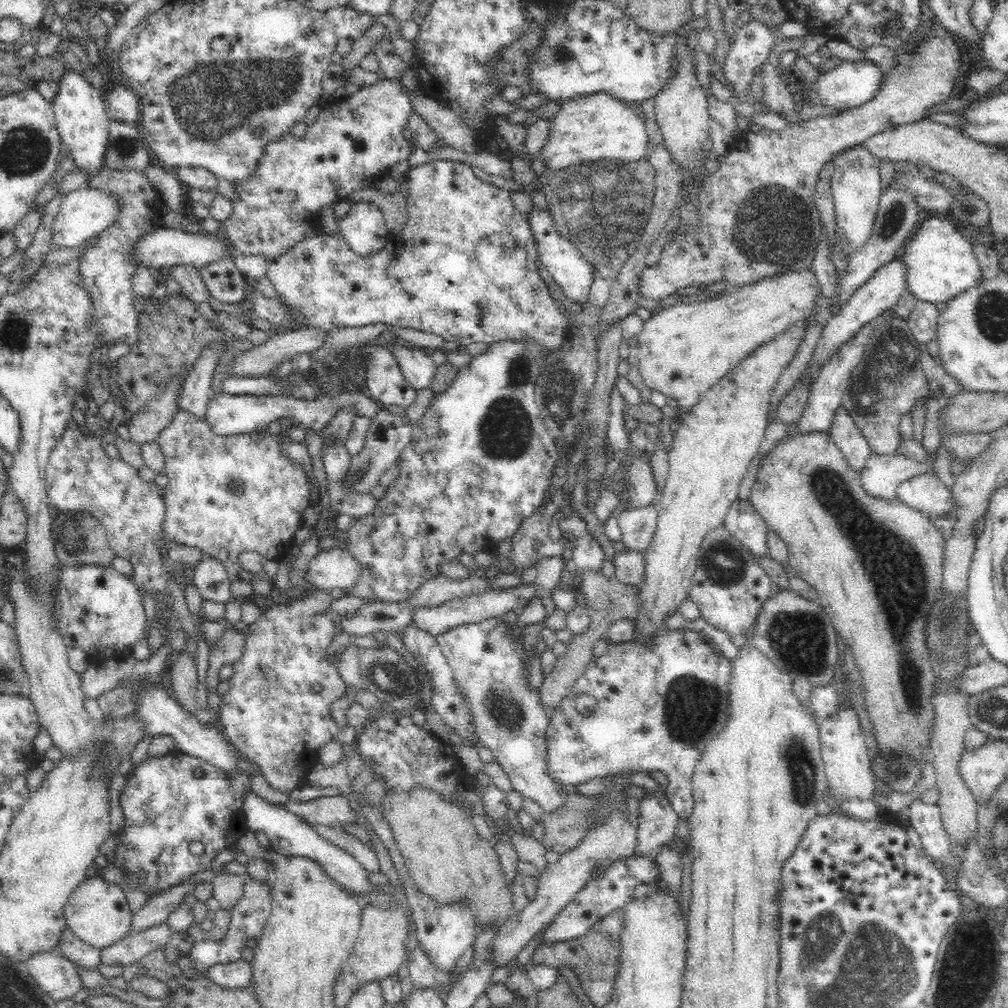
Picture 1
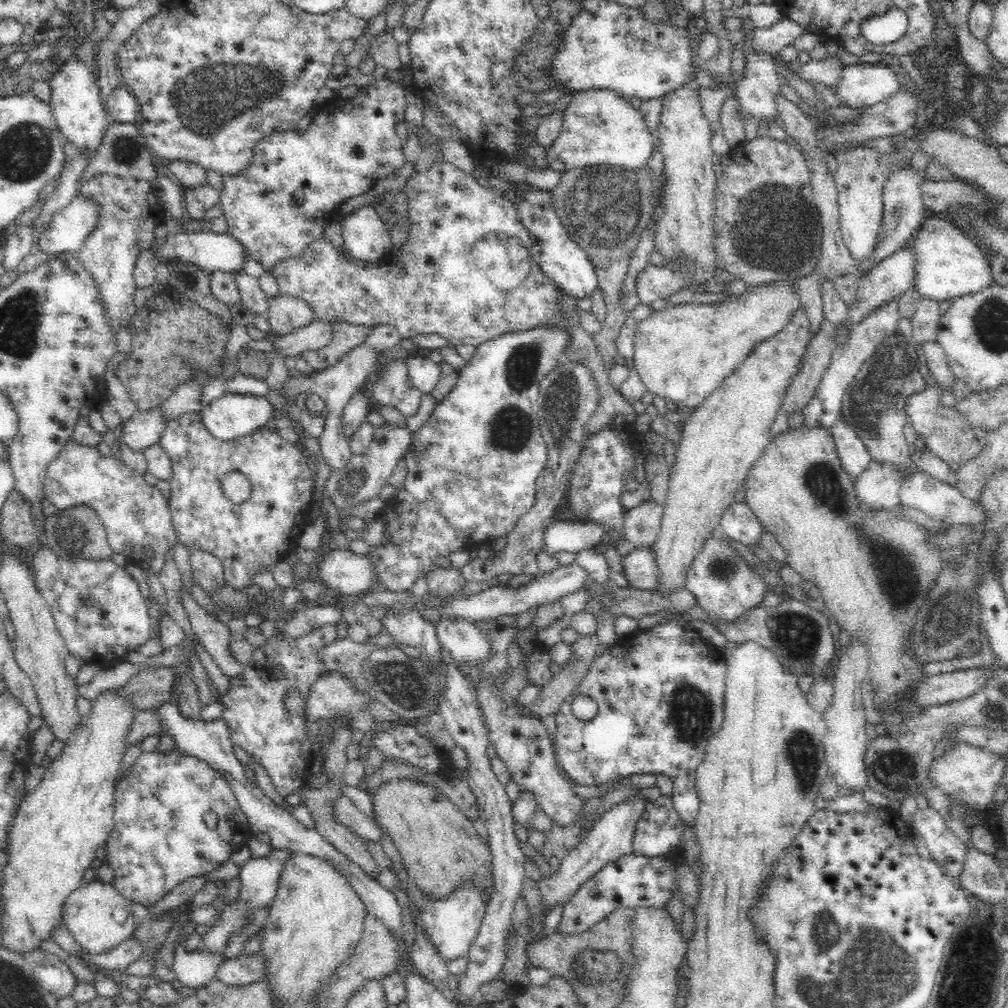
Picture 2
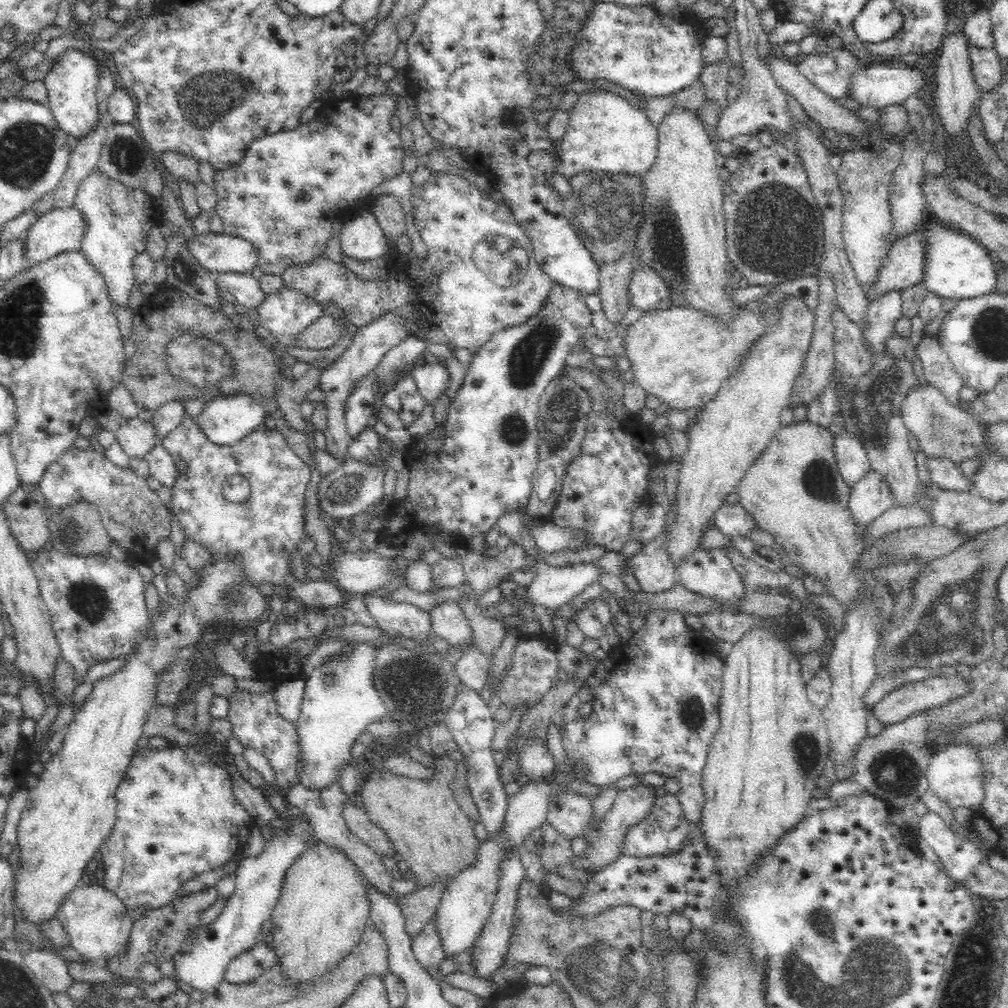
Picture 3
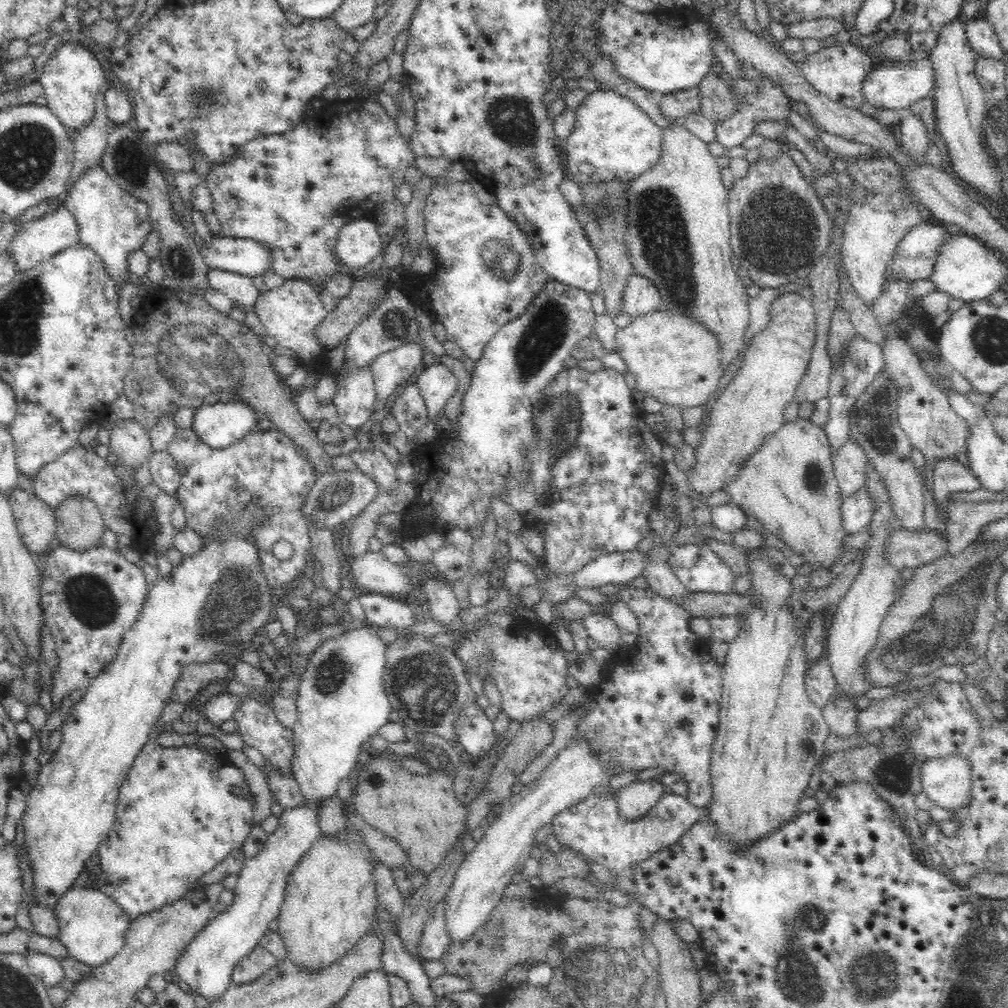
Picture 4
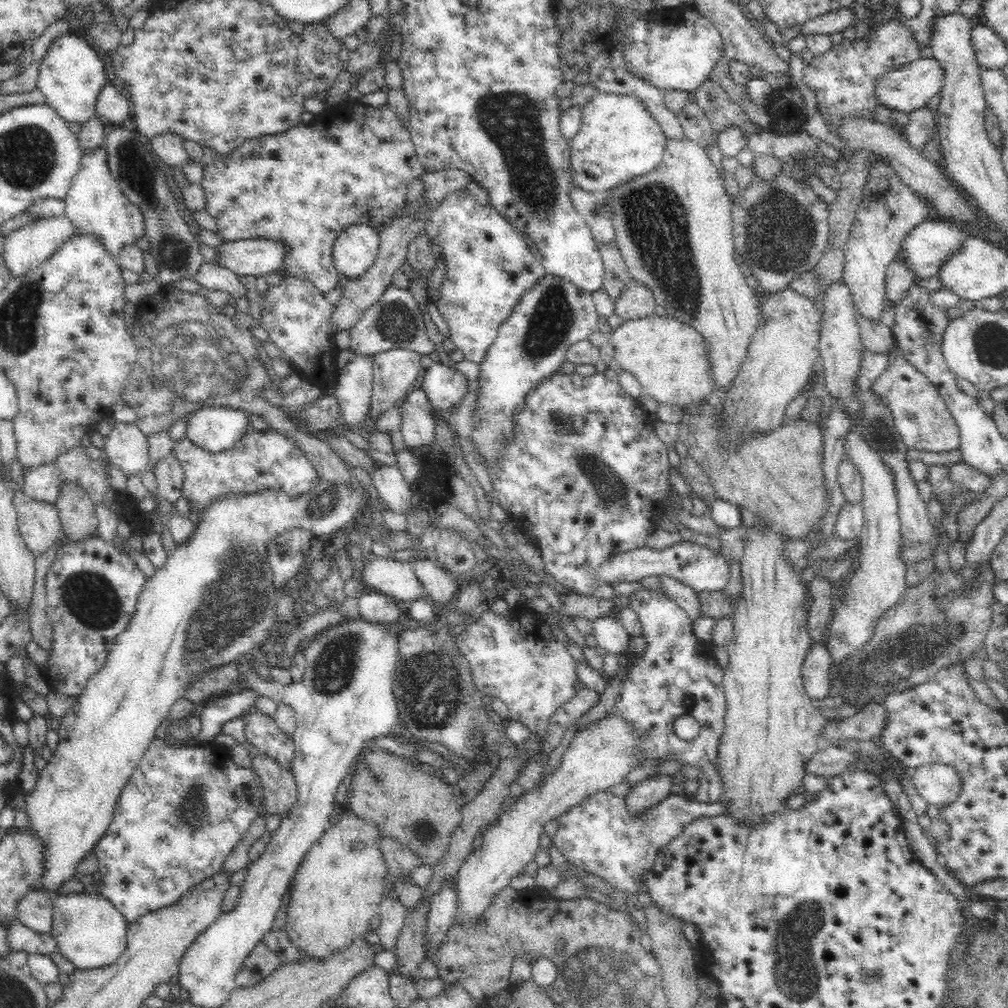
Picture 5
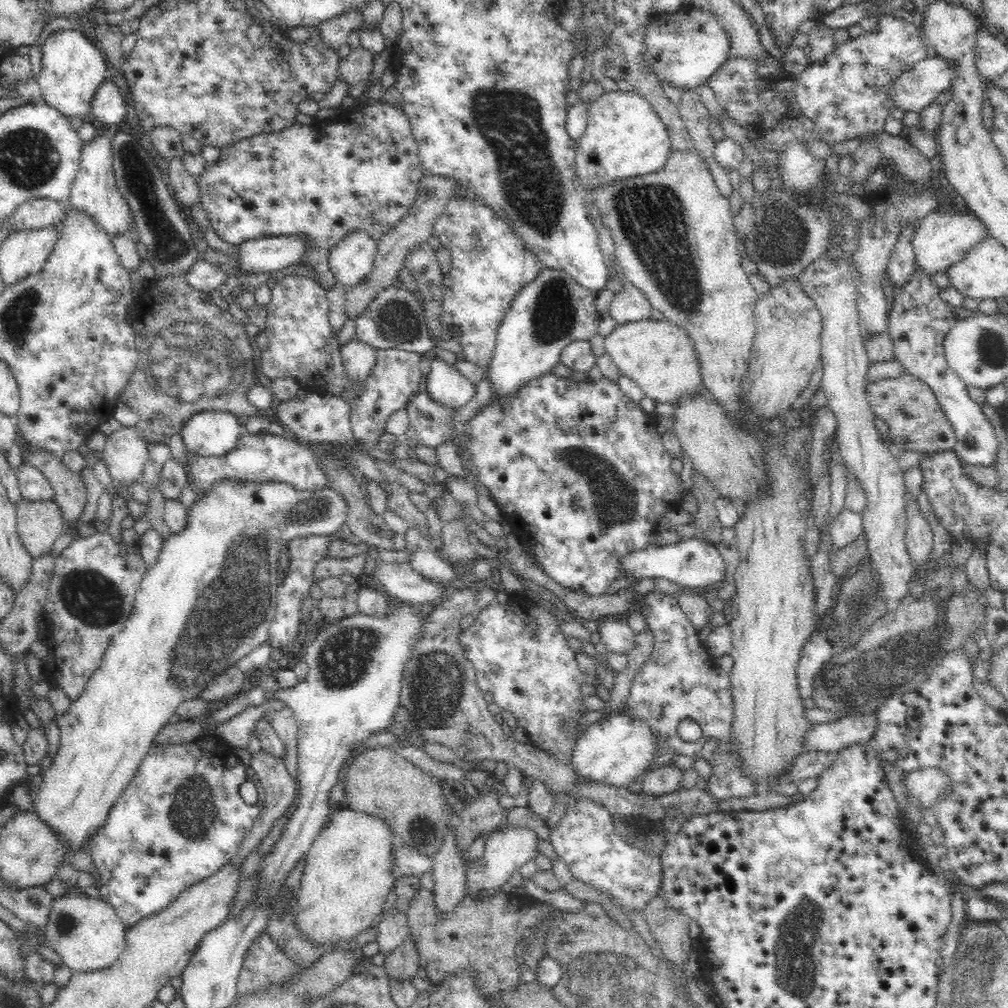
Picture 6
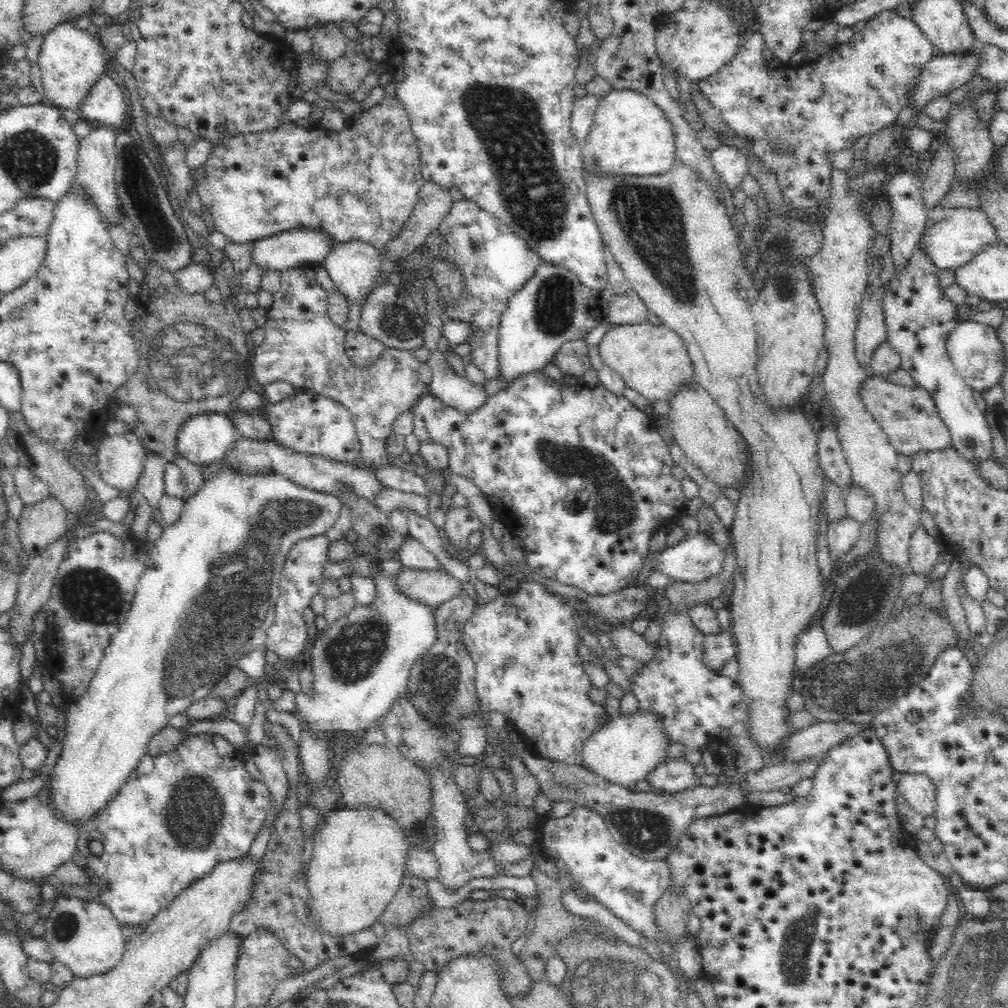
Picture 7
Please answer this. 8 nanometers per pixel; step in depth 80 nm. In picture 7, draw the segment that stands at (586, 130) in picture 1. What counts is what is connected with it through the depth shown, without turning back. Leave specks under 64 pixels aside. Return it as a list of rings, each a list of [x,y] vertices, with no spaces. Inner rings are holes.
[[[612,89],[597,100],[588,136],[581,145],[580,161],[584,174],[598,177],[664,174],[675,160],[674,132],[660,109],[634,90]]]

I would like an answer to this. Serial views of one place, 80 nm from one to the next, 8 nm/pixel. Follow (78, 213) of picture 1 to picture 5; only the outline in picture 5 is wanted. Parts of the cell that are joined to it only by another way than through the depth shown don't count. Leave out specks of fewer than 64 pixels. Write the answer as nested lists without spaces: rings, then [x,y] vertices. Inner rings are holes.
[[[52,215],[42,217],[28,222],[14,232],[8,233],[6,242],[4,242],[4,254],[2,260],[8,264],[8,268],[12,270],[13,278],[16,276],[27,274],[36,270],[40,264],[49,260],[66,242],[70,241],[75,234],[75,226],[68,215]]]

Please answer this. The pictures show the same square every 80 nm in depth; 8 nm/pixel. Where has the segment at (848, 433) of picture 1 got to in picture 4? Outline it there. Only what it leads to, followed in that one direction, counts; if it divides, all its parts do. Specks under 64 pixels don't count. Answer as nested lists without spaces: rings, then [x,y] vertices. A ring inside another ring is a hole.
[[[848,438],[832,455],[836,479],[844,496],[854,494],[866,480],[869,458],[865,450],[852,438]]]

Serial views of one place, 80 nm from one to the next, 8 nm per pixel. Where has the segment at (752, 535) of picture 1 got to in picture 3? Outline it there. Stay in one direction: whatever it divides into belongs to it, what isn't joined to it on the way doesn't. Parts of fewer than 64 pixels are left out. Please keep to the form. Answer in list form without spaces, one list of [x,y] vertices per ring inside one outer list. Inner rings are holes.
[[[742,503],[726,504],[716,512],[715,526],[731,538],[748,538],[759,530],[755,518],[742,506]]]

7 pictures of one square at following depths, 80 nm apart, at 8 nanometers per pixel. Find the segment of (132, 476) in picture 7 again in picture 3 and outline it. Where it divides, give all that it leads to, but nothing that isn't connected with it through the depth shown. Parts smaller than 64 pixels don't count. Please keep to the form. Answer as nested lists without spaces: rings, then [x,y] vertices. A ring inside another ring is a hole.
[[[137,416],[122,419],[115,437],[128,457],[144,457],[153,446],[158,444],[153,419],[142,420]]]

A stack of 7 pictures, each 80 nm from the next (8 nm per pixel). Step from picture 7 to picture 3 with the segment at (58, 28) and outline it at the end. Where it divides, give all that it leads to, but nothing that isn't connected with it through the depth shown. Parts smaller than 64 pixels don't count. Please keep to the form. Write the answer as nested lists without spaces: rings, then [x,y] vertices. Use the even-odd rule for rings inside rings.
[[[68,48],[59,57],[58,62],[45,75],[48,89],[47,105],[60,127],[67,136],[78,138],[79,142],[92,135],[100,126],[100,105],[97,99],[99,69],[96,60],[88,53]]]

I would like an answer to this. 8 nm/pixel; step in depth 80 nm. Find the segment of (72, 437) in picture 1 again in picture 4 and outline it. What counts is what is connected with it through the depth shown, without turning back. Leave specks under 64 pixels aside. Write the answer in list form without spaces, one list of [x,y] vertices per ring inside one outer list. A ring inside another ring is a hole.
[[[78,444],[69,448],[64,454],[61,454],[56,460],[49,462],[38,472],[38,477],[31,480],[32,494],[44,501],[44,504],[52,507],[54,510],[70,496],[82,496],[91,500],[101,512],[106,530],[110,530],[112,534],[116,536],[122,536],[126,534],[130,538],[129,547],[133,548],[140,555],[148,550],[152,550],[154,547],[154,538],[156,534],[160,534],[160,520],[156,516],[156,510],[154,510],[154,502],[146,496],[144,492],[144,486],[136,480],[132,480],[132,476],[129,475],[131,471],[120,478],[116,474],[116,468],[112,466],[112,462],[109,462],[106,458],[98,456],[98,454],[89,450],[89,447]]]

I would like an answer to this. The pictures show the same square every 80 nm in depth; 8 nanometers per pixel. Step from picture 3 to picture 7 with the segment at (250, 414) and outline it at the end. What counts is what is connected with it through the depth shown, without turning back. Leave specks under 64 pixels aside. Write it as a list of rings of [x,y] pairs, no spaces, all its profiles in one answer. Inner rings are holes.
[[[222,412],[194,415],[177,434],[176,450],[192,464],[221,459],[236,444],[236,425]]]

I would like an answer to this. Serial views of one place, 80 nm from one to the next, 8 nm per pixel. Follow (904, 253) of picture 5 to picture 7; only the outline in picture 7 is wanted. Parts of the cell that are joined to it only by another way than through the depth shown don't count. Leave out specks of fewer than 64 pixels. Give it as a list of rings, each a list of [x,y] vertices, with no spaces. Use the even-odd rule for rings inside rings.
[[[936,206],[927,212],[919,244],[923,253],[938,271],[957,270],[970,262],[985,244],[997,241],[996,233],[988,219],[976,208]]]

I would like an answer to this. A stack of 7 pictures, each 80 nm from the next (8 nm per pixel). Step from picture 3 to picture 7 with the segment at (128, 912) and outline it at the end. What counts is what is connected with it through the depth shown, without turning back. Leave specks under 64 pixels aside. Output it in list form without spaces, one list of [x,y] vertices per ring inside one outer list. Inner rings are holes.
[[[60,896],[53,900],[52,907],[47,909],[45,932],[42,936],[50,950],[56,955],[56,961],[64,964],[74,977],[85,977],[91,974],[102,974],[114,968],[120,962],[125,951],[125,938],[122,927],[114,913],[100,900],[82,900],[77,897]]]

